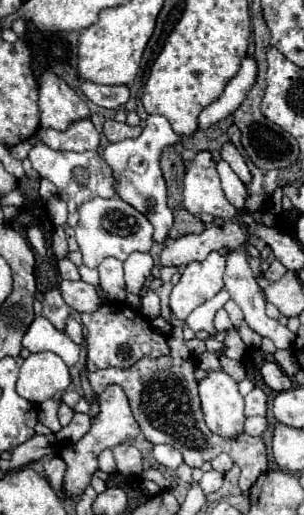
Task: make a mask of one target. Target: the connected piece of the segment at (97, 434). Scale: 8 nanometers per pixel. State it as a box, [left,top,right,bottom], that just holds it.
[57,385,139,499]

